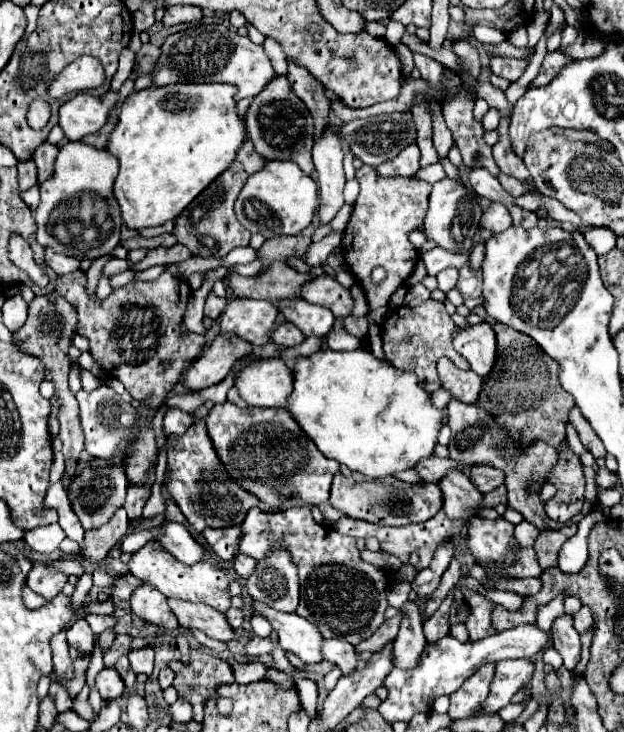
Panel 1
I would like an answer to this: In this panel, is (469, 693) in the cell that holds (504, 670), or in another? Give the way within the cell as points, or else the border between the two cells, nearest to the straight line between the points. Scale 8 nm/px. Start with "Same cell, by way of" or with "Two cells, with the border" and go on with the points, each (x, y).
Two cells, with the border (474, 716), (475, 709), (479, 707), (479, 705), (483, 703), (483, 701), (488, 697), (492, 676), (494, 676), (494, 664)

